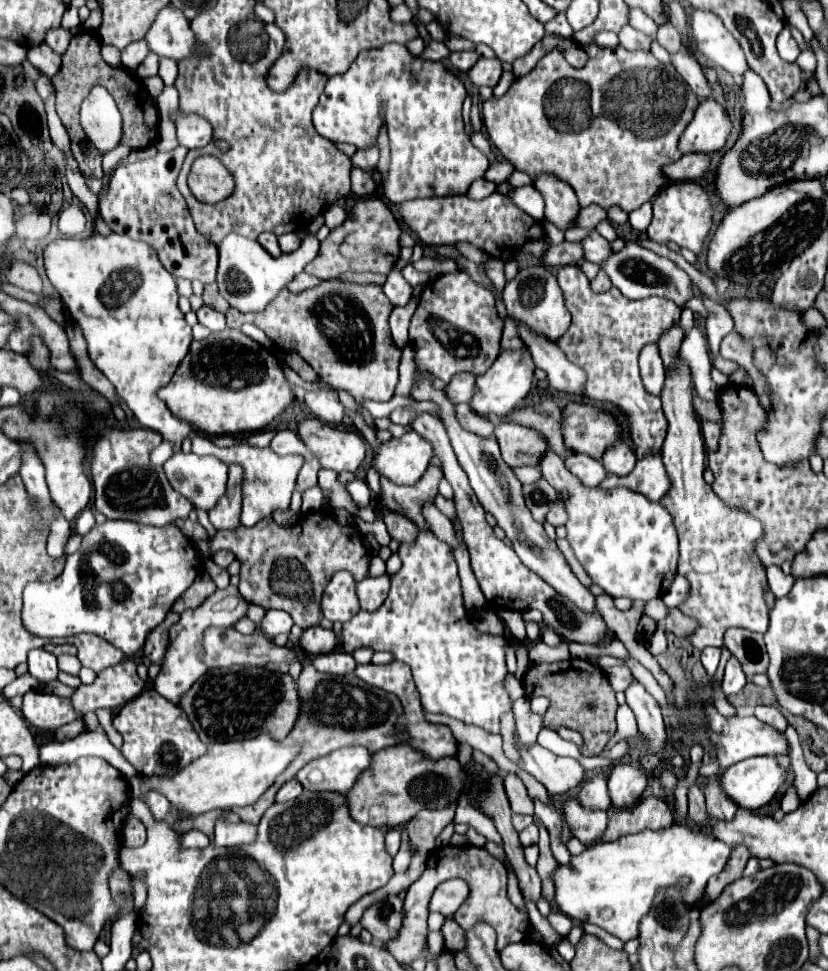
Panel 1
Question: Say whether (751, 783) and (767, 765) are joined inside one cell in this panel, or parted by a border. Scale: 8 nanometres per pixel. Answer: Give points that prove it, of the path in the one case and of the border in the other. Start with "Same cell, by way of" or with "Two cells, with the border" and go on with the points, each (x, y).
Same cell, by way of (757, 774)

